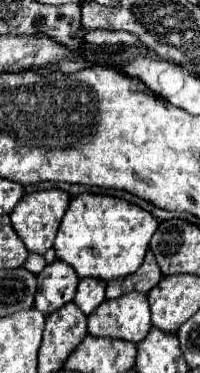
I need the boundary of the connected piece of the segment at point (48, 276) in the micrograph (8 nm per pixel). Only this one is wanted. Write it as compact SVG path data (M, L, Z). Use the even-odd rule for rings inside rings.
M53 262L37 274L37 294L35 294L35 308L43 314L51 314L63 304L71 302L77 290L79 278L75 276L73 268L63 262Z

